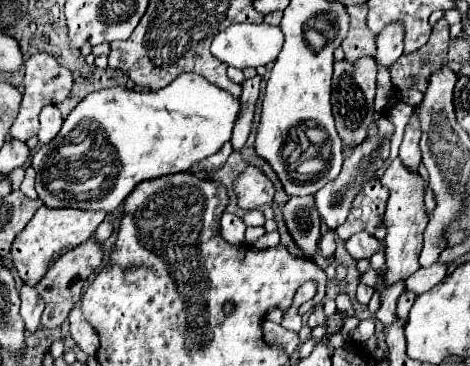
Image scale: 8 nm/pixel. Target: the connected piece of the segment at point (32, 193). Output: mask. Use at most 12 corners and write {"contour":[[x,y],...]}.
{"contour":[[28,166],[20,190],[28,198],[36,198],[34,176],[36,172]]}

